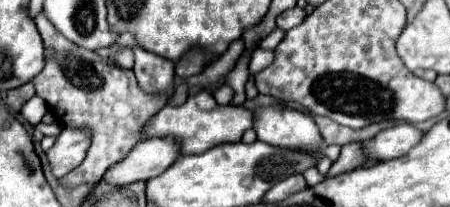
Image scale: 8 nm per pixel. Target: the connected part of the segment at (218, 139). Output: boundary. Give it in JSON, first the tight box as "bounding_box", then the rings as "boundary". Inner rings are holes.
{"bounding_box":[144,91,254,155],"boundary":[[[198,91],[196,95],[190,95],[188,101],[180,107],[172,107],[166,105],[160,109],[160,113],[156,113],[150,121],[148,127],[144,127],[148,131],[148,137],[178,137],[182,141],[180,151],[182,155],[196,155],[196,153],[204,153],[216,145],[222,143],[238,143],[244,135],[246,129],[252,127],[252,119],[254,113],[244,109],[244,107],[234,107],[234,105],[218,105],[212,97],[210,91]]]}

